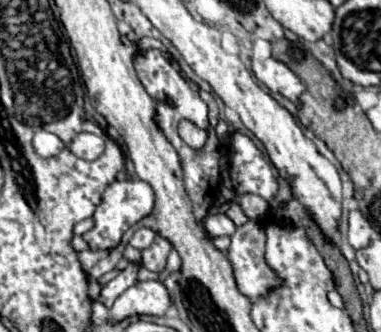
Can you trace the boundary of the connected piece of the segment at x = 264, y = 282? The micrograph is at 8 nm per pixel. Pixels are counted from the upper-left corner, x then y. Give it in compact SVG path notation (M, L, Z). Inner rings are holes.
M249 220L237 228L225 256L231 262L237 288L243 296L253 300L279 286L277 276L265 262L265 230L259 220Z

